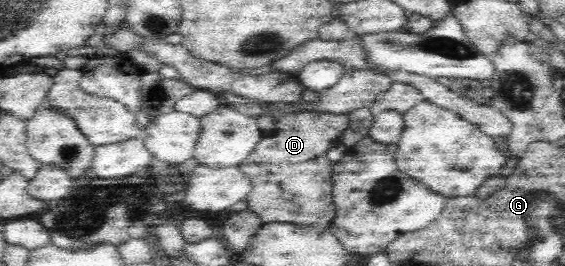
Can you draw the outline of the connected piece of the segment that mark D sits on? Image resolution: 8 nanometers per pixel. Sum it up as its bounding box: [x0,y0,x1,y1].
[243,111,348,229]

